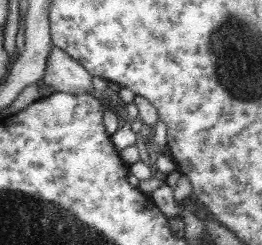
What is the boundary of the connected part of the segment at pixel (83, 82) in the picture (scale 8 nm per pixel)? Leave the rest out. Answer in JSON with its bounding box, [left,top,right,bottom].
[40,46,95,94]

